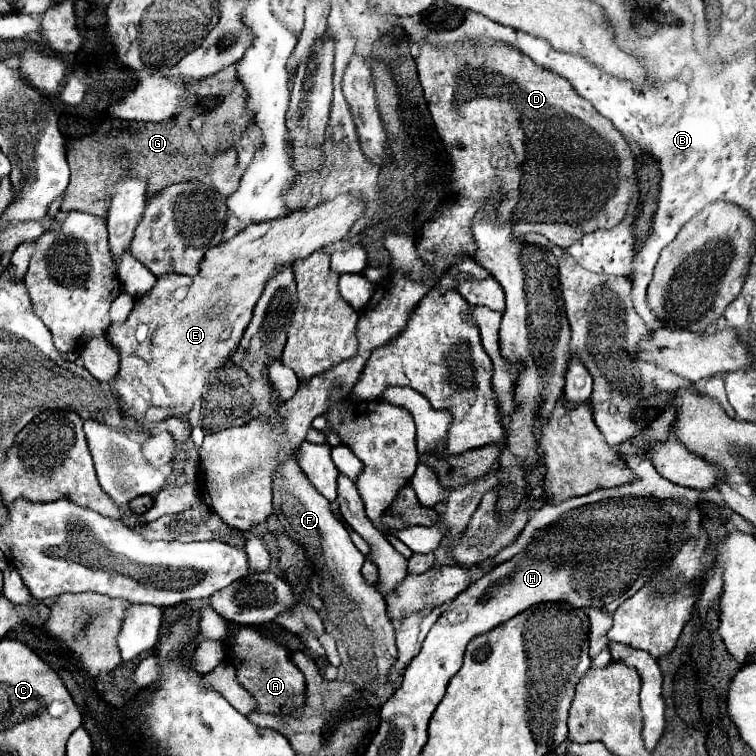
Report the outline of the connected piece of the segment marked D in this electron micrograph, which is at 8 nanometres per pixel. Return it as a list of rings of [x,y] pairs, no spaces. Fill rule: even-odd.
[[[421,42],[415,62],[435,130],[449,154],[455,192],[455,200],[423,224],[417,242],[417,252],[423,262],[435,270],[435,278],[441,278],[451,266],[459,264],[459,260],[475,256],[471,224],[483,204],[487,204],[491,188],[503,188],[499,220],[511,224],[515,238],[537,232],[555,246],[569,248],[581,236],[597,228],[613,228],[623,220],[637,184],[631,148],[611,120],[581,98],[563,76],[537,66],[517,48],[505,44],[457,44],[453,48],[437,48]]]

